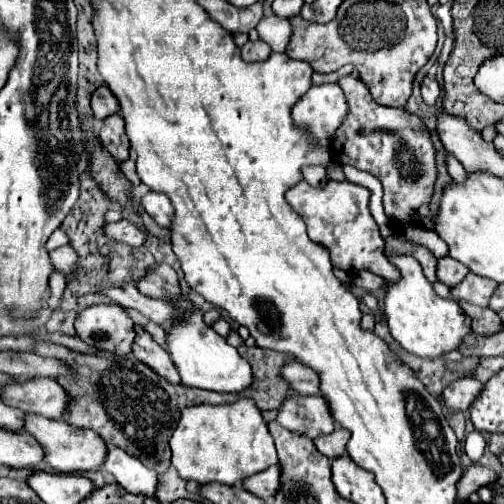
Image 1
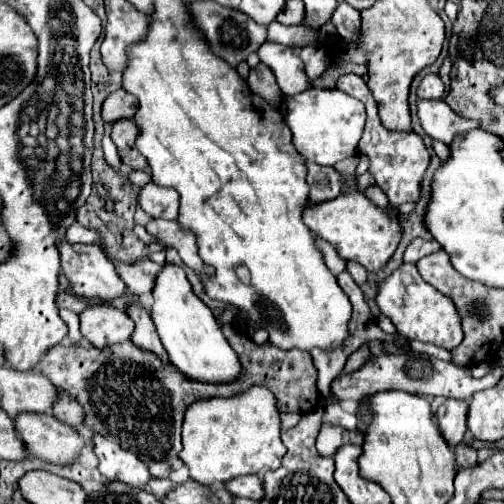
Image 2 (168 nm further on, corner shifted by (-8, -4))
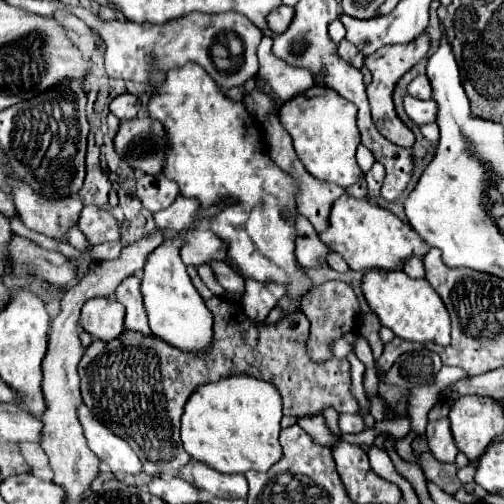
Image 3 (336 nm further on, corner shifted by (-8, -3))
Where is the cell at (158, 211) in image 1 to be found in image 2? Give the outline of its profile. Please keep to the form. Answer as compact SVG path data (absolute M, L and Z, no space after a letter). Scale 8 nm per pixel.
M152 181L140 189L138 203L154 219L178 217L178 193L168 187L160 187Z

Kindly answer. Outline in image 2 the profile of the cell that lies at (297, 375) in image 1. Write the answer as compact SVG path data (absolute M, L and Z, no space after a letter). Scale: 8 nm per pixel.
M410 353L410 355L380 355L372 357L368 363L364 363L358 371L354 373L340 373L330 387L330 393L338 399L354 399L360 401L376 391L390 391L390 389L400 389L406 393L416 393L416 395L434 395L434 397L452 397L452 399L466 399L470 401L474 393L484 391L494 387L502 377L502 367L494 367L488 375L482 379L472 377L470 367L462 367L456 363L440 361L430 355L422 353Z

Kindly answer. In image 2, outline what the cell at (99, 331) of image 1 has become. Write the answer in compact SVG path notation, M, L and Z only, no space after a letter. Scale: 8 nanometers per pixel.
M92 305L80 313L82 337L94 347L116 345L132 339L132 319L112 305Z

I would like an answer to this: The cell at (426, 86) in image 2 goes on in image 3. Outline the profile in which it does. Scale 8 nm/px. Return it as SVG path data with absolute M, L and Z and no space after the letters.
M416 76L410 84L408 84L408 94L420 100L430 100L432 96L432 86L428 82L426 76Z

